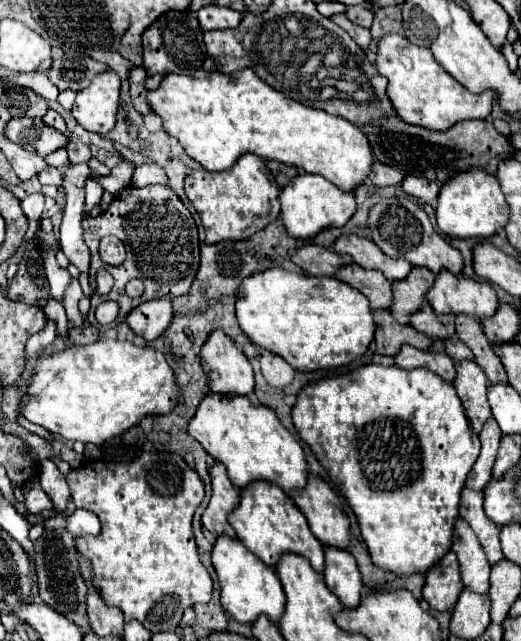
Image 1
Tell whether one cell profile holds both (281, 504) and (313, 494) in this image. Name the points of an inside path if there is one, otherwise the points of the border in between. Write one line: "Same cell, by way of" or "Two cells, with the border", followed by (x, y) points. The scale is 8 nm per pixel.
Two cells, with the border (292, 496), (294, 505), (305, 515), (312, 535), (315, 535), (315, 538), (324, 547)

